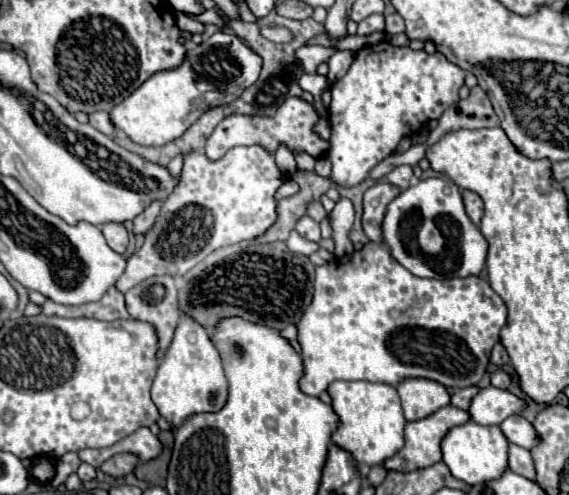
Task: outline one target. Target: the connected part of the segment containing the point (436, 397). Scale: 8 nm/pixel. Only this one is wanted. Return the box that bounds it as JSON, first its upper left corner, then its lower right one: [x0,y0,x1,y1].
[397,378,449,420]

